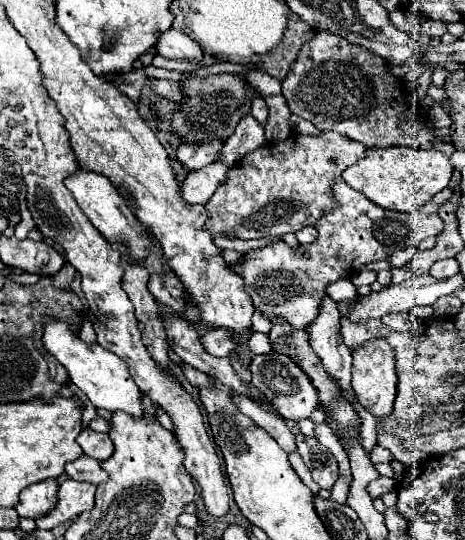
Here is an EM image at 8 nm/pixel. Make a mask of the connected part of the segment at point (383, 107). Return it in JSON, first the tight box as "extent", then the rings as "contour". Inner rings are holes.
{"extent":[283,30,435,148],"contour":[[[323,30],[323,32],[315,32],[315,36],[313,36],[309,42],[305,42],[305,44],[301,46],[297,60],[291,64],[291,70],[289,70],[287,78],[283,80],[283,96],[285,96],[285,100],[287,100],[287,104],[289,104],[289,108],[291,108],[293,114],[297,114],[297,116],[301,116],[301,118],[305,118],[305,120],[311,120],[319,130],[333,130],[333,132],[345,134],[347,138],[357,140],[357,142],[365,144],[367,148],[391,148],[391,146],[431,148],[435,136],[433,136],[427,128],[423,128],[421,122],[419,122],[419,116],[423,114],[423,108],[415,108],[417,102],[413,102],[413,108],[411,108],[411,92],[413,92],[411,86],[403,86],[403,84],[399,84],[399,80],[397,80],[395,76],[389,74],[389,64],[387,64],[387,60],[383,60],[381,56],[375,56],[375,54],[369,52],[367,48],[353,46],[353,44],[349,44],[347,40],[343,40],[343,38],[339,38],[339,36],[333,36],[331,32],[325,32],[325,30]]]}

